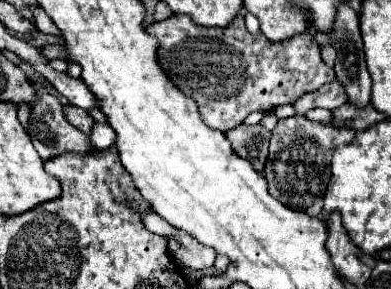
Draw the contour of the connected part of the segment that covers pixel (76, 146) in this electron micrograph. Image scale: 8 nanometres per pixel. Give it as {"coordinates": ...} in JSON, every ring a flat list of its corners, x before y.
{"coordinates":[[38,86,38,106,30,108,30,136,36,152,40,154,42,160,56,158,66,152,76,152,76,154,88,154,94,152,96,148,92,146,90,138,74,130,64,118,62,118,62,104,48,94,42,86]]}

